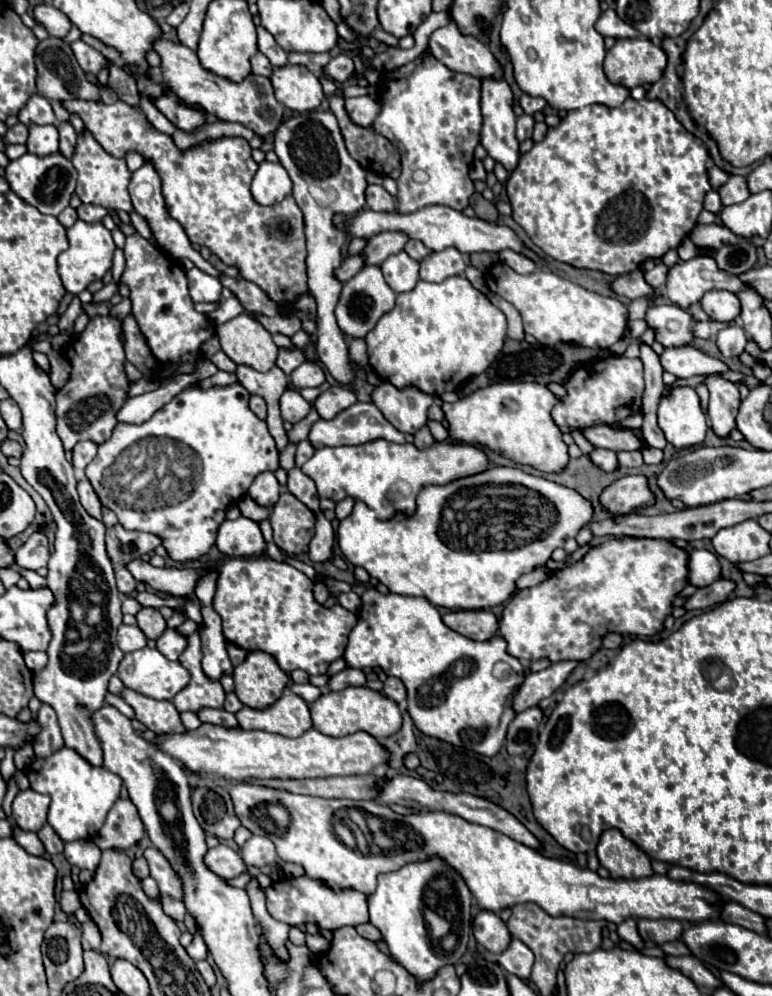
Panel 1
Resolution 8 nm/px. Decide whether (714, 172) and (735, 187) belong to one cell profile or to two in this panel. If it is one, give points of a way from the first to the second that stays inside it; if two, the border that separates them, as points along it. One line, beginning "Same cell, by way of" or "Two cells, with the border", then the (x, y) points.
Two cells, with the border (718, 190), (719, 187), (721, 187), (721, 185), (724, 185), (726, 183), (726, 180), (728, 180), (730, 175)

